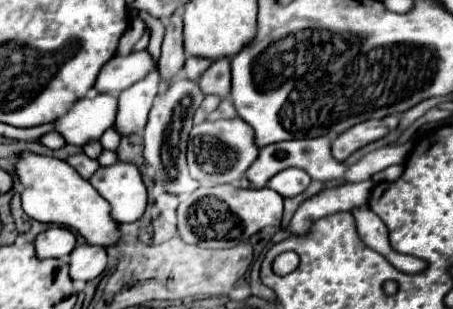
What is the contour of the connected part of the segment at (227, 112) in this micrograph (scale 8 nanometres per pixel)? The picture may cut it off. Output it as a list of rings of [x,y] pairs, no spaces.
[[[223,99],[219,103],[219,107],[207,117],[209,121],[217,121],[217,119],[233,119],[237,113],[235,113],[235,107],[233,107],[233,101],[231,99]]]

